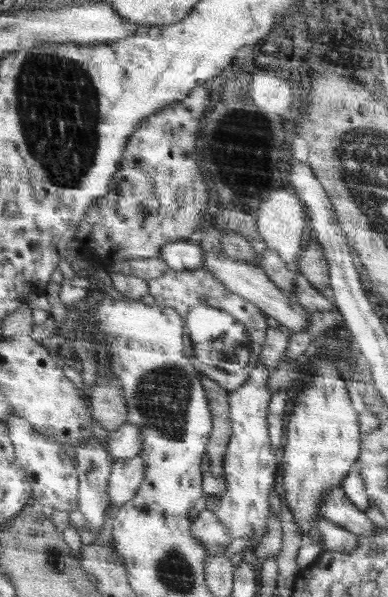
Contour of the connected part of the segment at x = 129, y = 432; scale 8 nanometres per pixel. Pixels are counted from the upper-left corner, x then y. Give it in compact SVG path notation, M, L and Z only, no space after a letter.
M128 421L109 432L109 437L105 439L106 452L112 457L112 461L119 459L131 459L137 456L142 448L142 439L137 425Z

